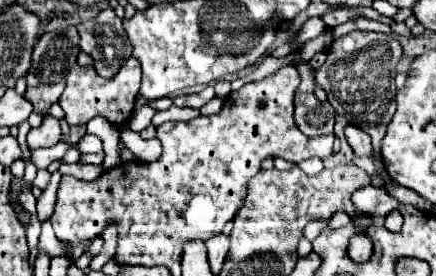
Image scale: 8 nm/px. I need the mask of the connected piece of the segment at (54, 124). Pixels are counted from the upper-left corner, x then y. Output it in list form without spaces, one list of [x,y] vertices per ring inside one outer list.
[[[46,115],[42,125],[38,129],[30,129],[28,133],[28,145],[34,145],[34,149],[38,145],[56,145],[58,141],[62,139],[62,133],[60,133],[60,121],[54,119],[52,115]]]

